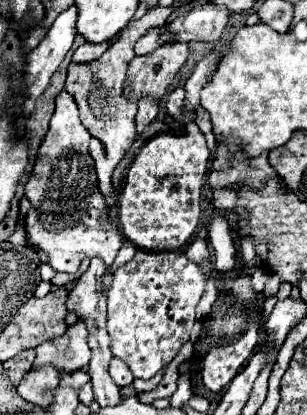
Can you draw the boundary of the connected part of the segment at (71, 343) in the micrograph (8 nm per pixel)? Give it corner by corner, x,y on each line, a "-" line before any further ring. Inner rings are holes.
76,321
68,327
68,331
60,337
44,341
36,347
34,367
54,363
60,371
76,371
88,365
92,351
88,347
88,329
84,321

